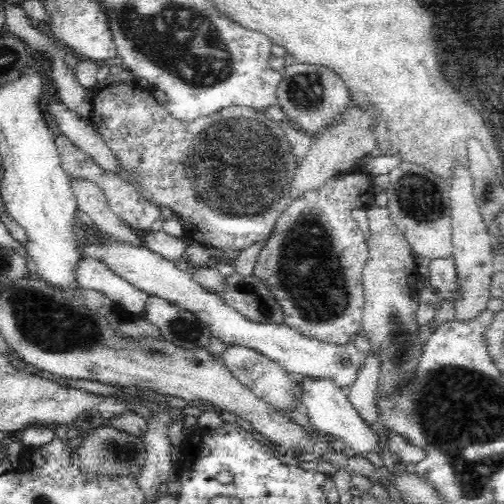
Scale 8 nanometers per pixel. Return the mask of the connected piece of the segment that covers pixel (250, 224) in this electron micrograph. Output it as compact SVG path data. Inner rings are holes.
M130 80L106 83L94 92L88 120L118 160L129 168L135 166L145 172L138 192L154 204L169 206L180 216L184 233L201 245L224 251L241 251L256 242L267 240L276 219L292 200L291 182L297 166L295 154L284 131L265 113L258 113L248 107L232 107L194 120L178 120L154 99L151 90Z

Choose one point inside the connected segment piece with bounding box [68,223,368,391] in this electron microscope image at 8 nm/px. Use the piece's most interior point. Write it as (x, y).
(299, 356)

